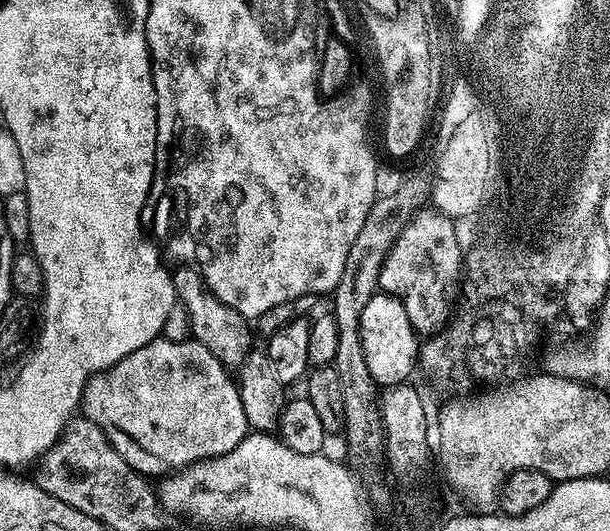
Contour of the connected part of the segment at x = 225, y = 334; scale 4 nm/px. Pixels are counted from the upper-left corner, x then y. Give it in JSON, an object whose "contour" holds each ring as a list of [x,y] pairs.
{"contour":[[[180,267],[172,273],[172,282],[176,292],[176,300],[186,307],[192,324],[192,337],[202,347],[206,347],[226,367],[240,367],[248,360],[253,352],[253,330],[250,328],[249,318],[242,316],[234,307],[222,303],[208,290],[208,284],[195,267]]]}

